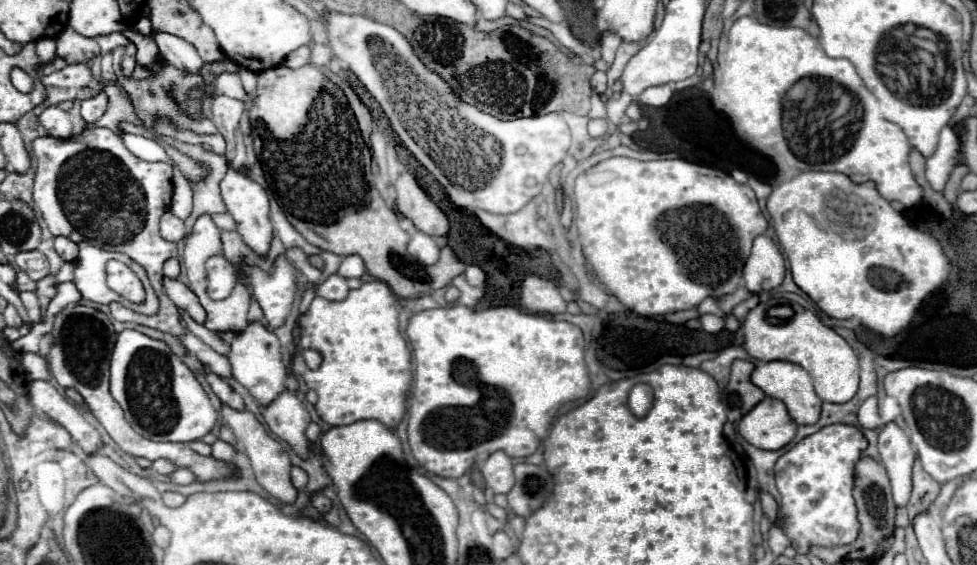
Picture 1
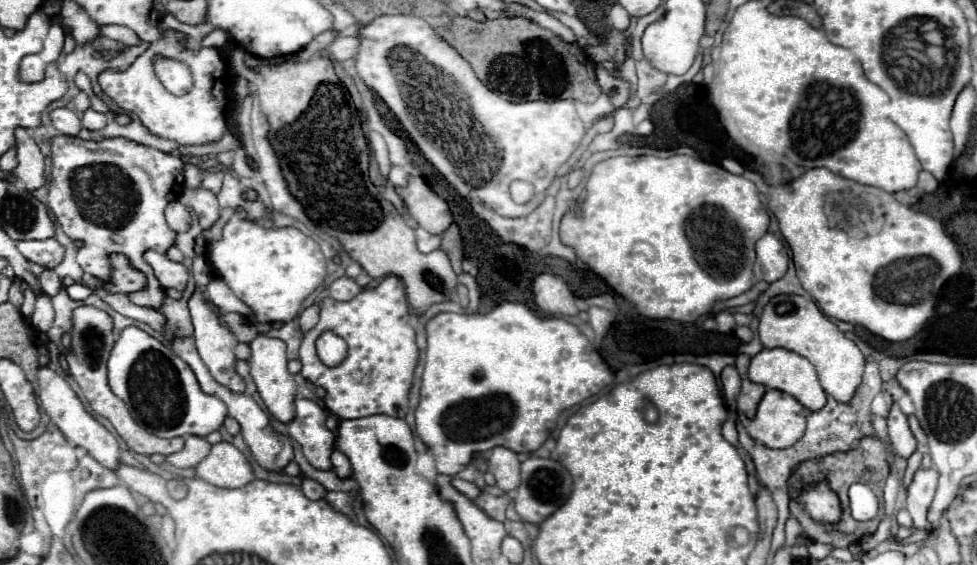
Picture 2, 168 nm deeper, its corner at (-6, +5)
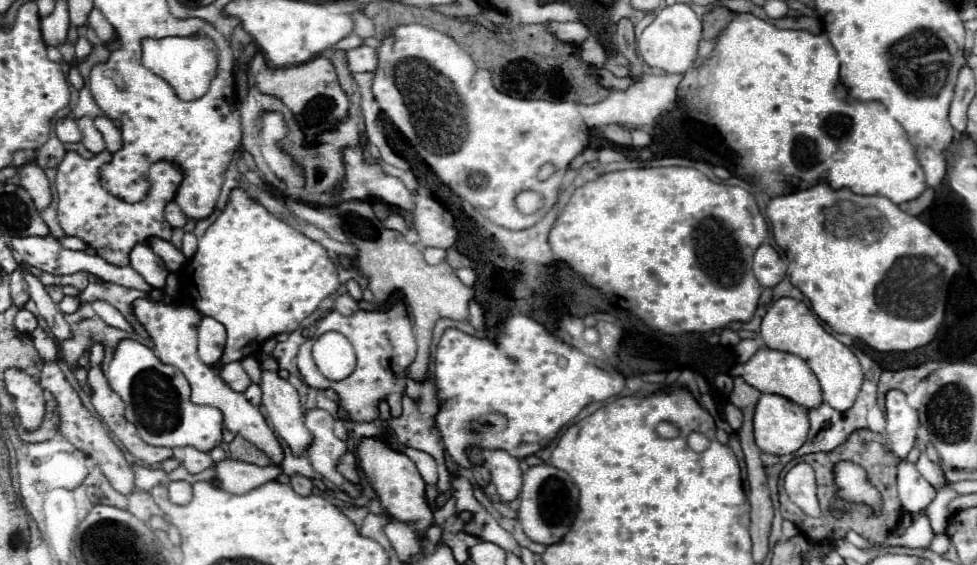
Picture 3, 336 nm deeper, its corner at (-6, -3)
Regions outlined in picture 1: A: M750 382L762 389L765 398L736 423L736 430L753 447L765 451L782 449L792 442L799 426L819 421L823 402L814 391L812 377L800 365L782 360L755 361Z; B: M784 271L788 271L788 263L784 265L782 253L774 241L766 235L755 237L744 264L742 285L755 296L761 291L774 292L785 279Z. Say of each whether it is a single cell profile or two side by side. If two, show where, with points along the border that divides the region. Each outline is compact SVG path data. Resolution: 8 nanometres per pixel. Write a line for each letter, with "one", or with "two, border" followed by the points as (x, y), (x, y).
A: two, border (765, 396), (777, 398), (785, 406), (789, 416), (798, 426)
B: one

